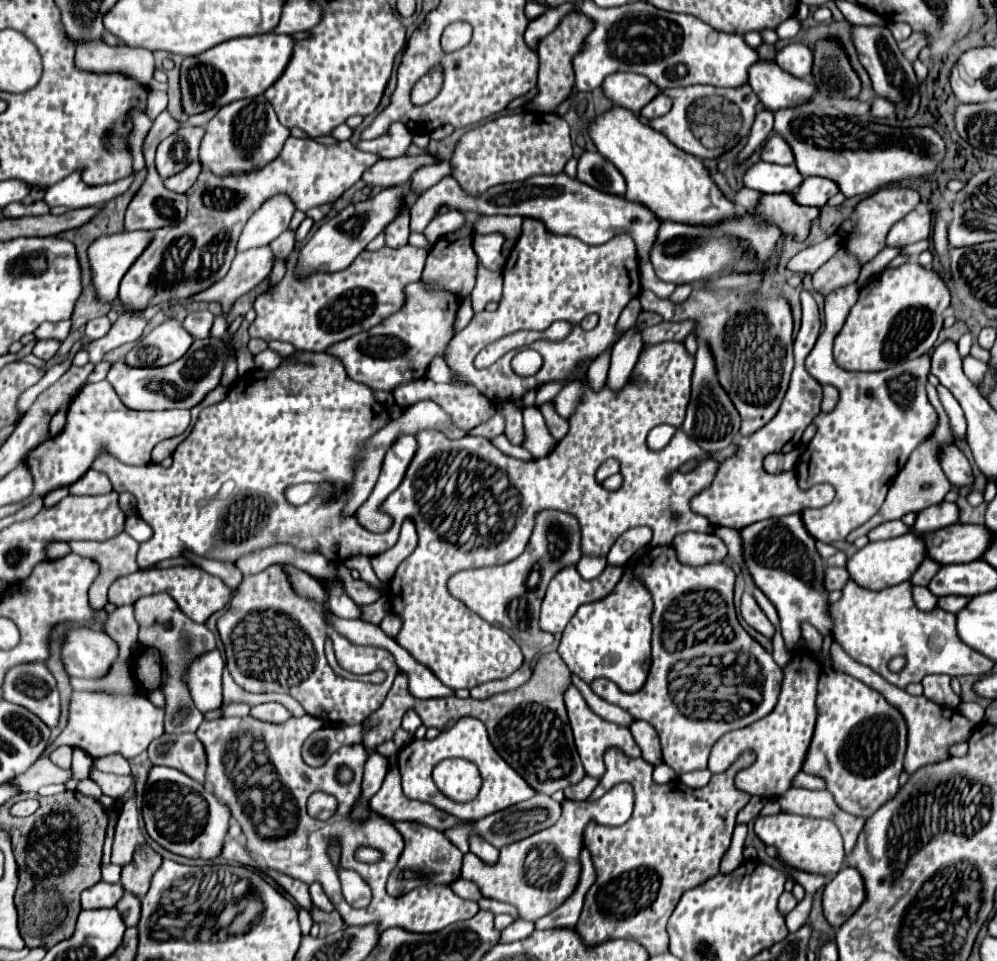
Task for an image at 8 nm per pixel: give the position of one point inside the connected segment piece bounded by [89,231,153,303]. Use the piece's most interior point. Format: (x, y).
(123, 249)

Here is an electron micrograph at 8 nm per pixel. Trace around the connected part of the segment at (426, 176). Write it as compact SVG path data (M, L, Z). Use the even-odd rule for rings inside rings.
M451 163L431 165L431 167L425 167L425 169L419 169L417 175L411 177L411 185L413 185L413 189L427 191L429 187L433 187L435 183L439 183L447 175L451 175Z

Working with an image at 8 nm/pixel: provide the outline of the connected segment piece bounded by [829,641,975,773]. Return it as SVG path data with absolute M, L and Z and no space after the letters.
M835 641L831 643L829 659L831 659L831 665L833 665L835 671L847 673L847 675L863 681L867 687L879 691L895 709L901 711L901 715L905 717L905 723L907 723L907 753L905 753L905 771L907 773L913 773L913 771L917 771L923 765L929 765L929 763L937 763L937 761L947 759L949 757L949 753L947 753L949 747L953 743L967 741L969 739L969 733L973 733L975 723L971 723L969 719L965 719L957 709L941 707L941 705L929 701L929 699L925 699L923 695L921 697L913 697L907 691L889 685L881 675L877 675L869 667L853 661L839 645L835 645Z

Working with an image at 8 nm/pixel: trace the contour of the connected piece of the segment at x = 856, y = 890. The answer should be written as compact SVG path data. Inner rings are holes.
M843 867L825 887L823 887L823 915L833 929L841 927L845 919L855 913L855 909L865 899L865 887L861 875L853 867Z

